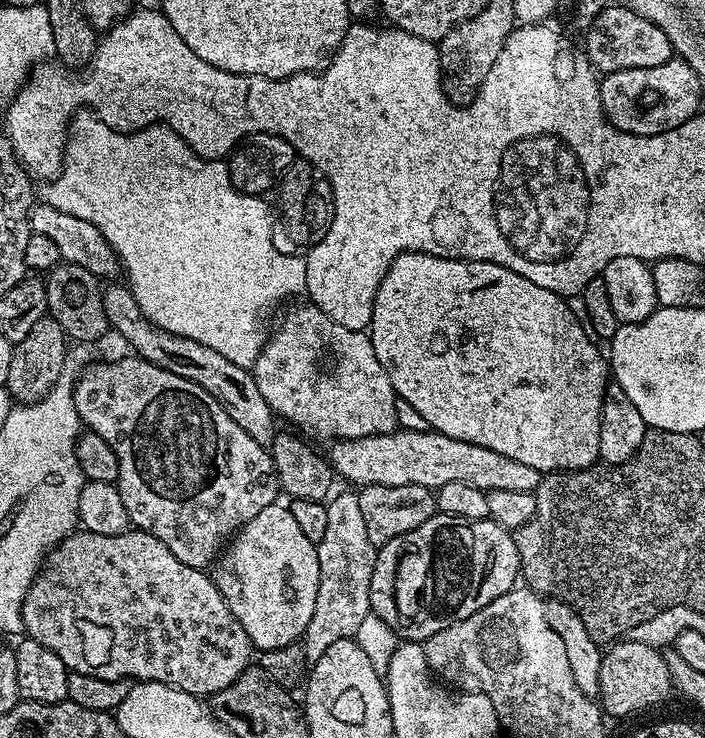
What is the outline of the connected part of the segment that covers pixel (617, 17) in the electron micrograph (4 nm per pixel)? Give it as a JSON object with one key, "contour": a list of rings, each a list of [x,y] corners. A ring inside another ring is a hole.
{"contour":[[[627,6],[604,8],[596,15],[594,22],[587,25],[586,32],[588,32],[588,37],[585,38],[584,44],[582,43],[582,48],[592,63],[592,67],[600,74],[604,74],[604,72],[632,72],[635,68],[647,70],[669,63],[674,56],[670,38],[666,38],[666,34],[662,34],[662,30],[658,26],[654,26],[652,22],[642,18],[636,12],[631,12]]]}

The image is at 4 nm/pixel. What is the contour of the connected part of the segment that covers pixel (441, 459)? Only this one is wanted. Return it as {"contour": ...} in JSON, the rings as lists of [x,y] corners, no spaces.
{"contour":[[[397,430],[367,436],[357,440],[337,440],[326,452],[333,473],[340,476],[352,486],[377,484],[378,486],[426,486],[430,489],[446,486],[446,482],[467,482],[469,486],[478,486],[482,491],[490,493],[494,490],[524,490],[535,492],[540,485],[541,472],[534,470],[534,466],[526,466],[523,462],[514,462],[514,458],[506,458],[506,454],[497,454],[494,450],[486,450],[486,446],[474,446],[470,442],[462,442],[458,438],[450,438],[441,432],[405,432]]]}

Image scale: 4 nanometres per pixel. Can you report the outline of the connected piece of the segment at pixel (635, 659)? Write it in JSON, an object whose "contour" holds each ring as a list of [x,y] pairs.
{"contour":[[[621,638],[601,655],[599,703],[609,717],[632,716],[643,708],[660,704],[668,695],[673,695],[670,666],[664,660],[664,652],[646,642]]]}

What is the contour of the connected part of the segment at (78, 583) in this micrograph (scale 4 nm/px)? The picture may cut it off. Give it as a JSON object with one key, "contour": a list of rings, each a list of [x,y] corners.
{"contour":[[[77,530],[67,536],[48,553],[37,572],[22,602],[22,622],[27,639],[54,650],[69,672],[107,680],[153,680],[201,698],[211,698],[218,690],[226,690],[254,660],[246,630],[230,614],[211,575],[178,562],[158,538],[139,530],[117,536]]]}

